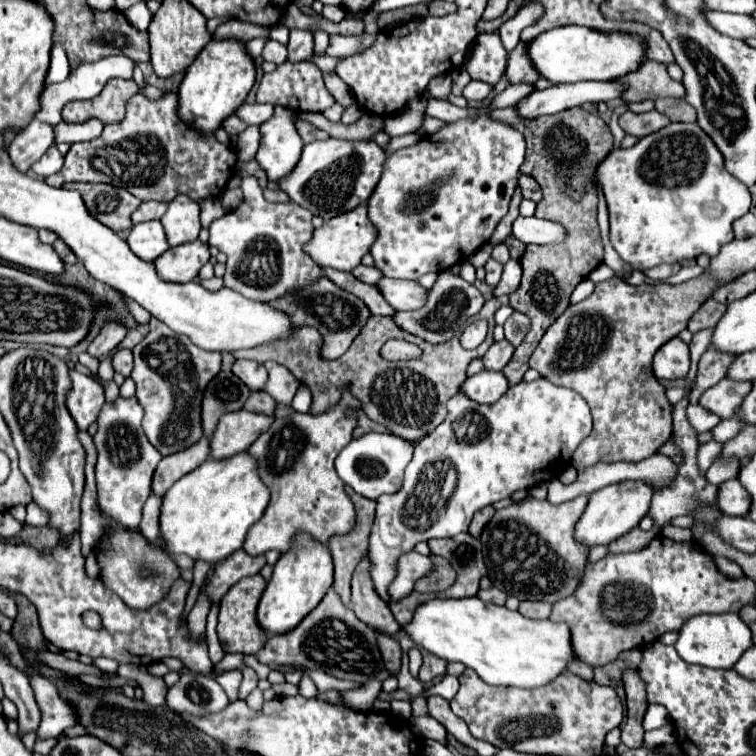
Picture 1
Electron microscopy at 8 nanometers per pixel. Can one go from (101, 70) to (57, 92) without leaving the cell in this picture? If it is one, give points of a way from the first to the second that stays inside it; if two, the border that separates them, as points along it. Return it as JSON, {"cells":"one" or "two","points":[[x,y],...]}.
{"cells":"one","points":[[78,81]]}

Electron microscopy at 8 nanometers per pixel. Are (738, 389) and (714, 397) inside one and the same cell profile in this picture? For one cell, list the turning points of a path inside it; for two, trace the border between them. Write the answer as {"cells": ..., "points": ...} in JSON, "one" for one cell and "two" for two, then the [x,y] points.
{"cells":"one","points":[[726,385]]}

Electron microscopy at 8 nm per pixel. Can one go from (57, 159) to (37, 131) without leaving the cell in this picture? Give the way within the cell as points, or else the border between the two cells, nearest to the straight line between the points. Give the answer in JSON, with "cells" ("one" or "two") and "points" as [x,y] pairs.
{"cells":"two","points":[[30,173],[30,167],[36,161],[39,161],[40,157],[55,144]]}

